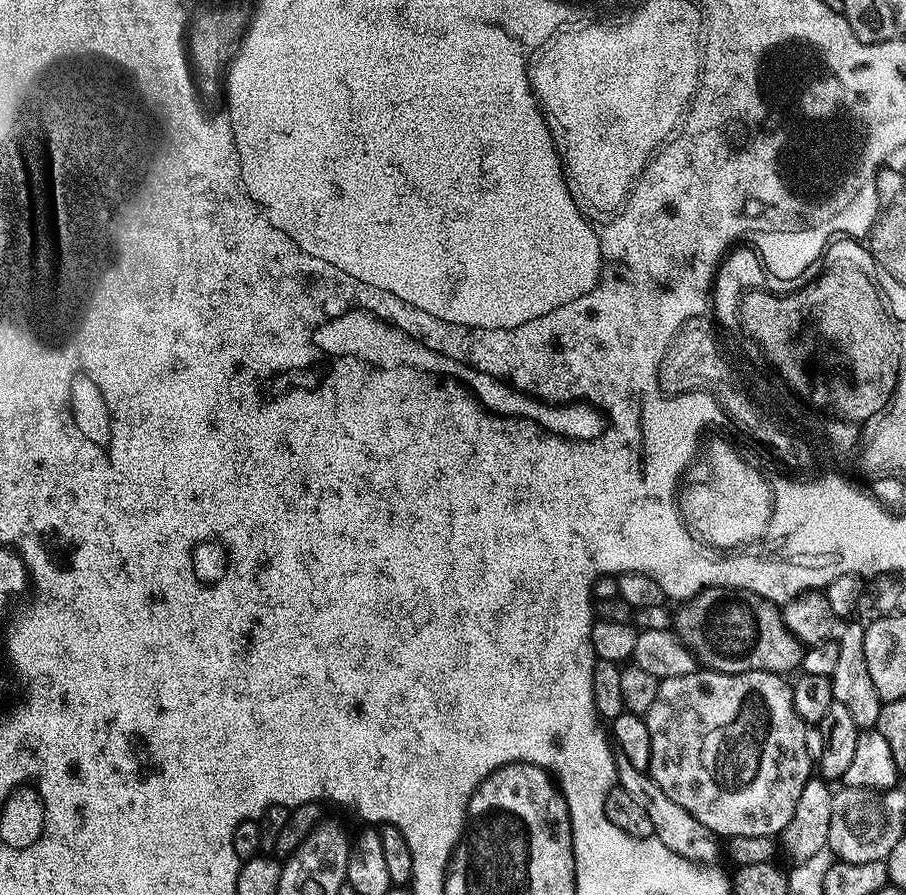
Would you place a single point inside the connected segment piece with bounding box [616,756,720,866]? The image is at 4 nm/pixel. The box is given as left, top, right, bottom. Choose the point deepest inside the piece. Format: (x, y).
(678, 832)

